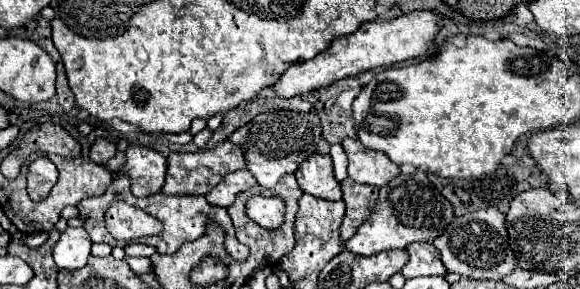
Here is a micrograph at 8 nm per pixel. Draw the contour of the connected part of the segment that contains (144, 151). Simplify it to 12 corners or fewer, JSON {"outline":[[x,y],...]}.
{"outline":[[130,146],[122,172],[132,194],[162,192],[166,158],[144,146]]}

